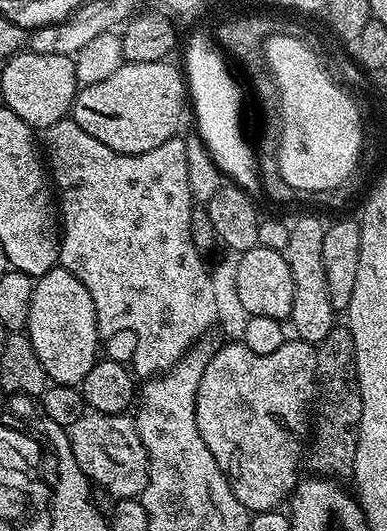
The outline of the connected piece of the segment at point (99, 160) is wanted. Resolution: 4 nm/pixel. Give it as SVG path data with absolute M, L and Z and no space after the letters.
M68 117L42 132L41 147L57 188L57 206L61 212L58 266L73 273L89 289L97 313L97 329L104 340L122 331L135 334L135 352L129 358L134 374L143 381L163 374L202 340L199 338L219 315L215 283L189 233L193 200L189 193L185 138L170 139L140 155L122 155L109 149L109 145L101 145L97 137L89 137L75 119Z

